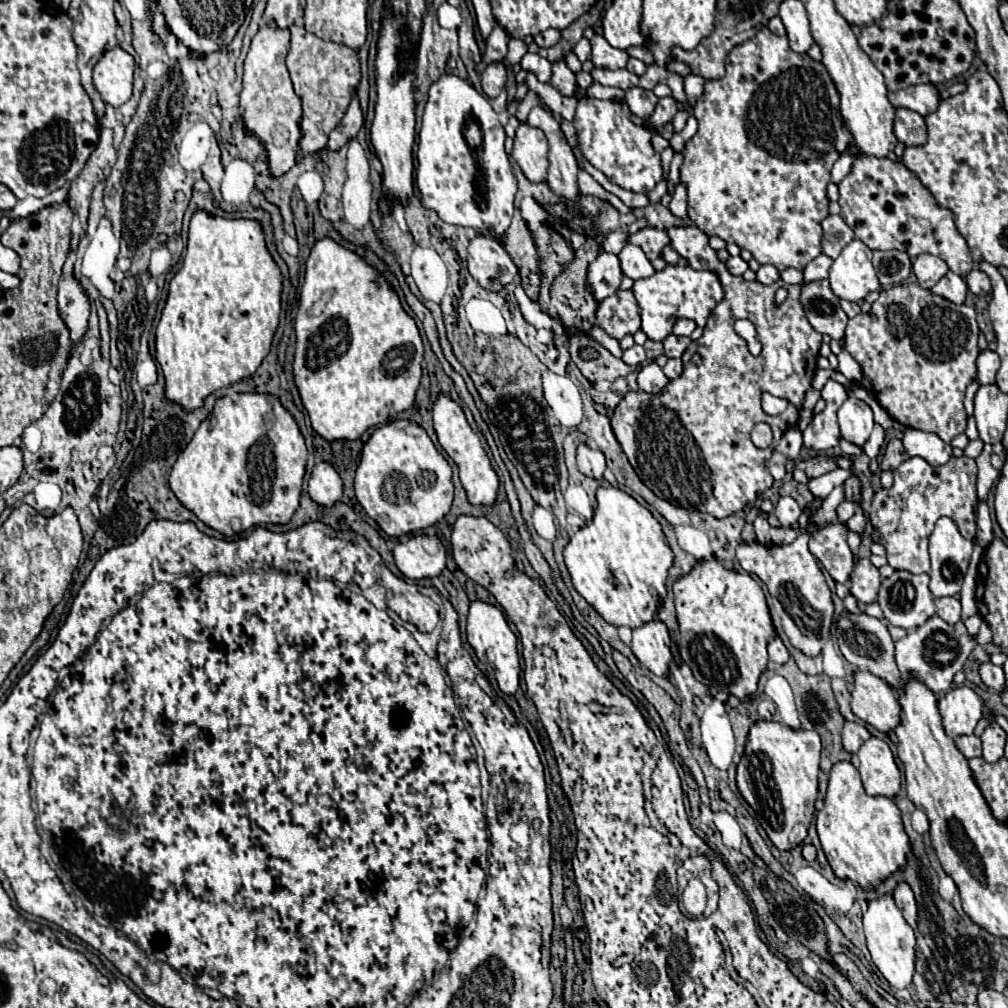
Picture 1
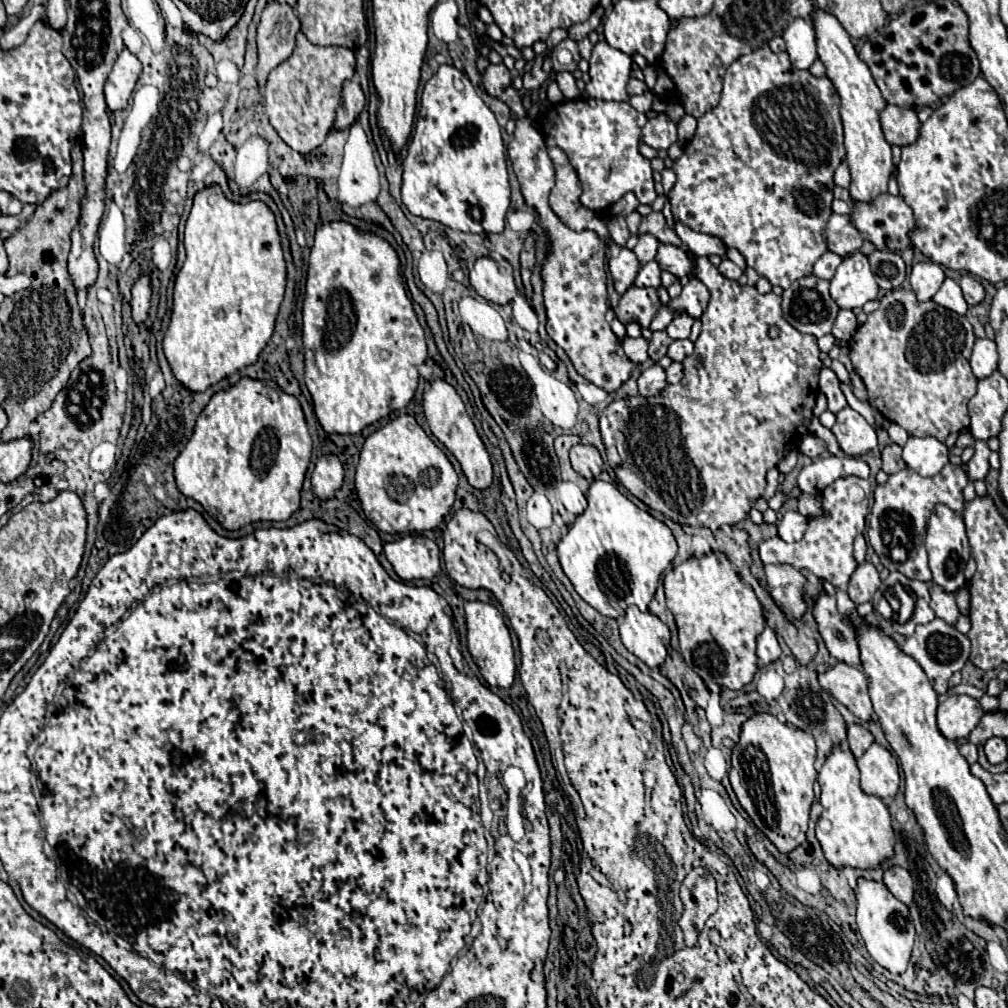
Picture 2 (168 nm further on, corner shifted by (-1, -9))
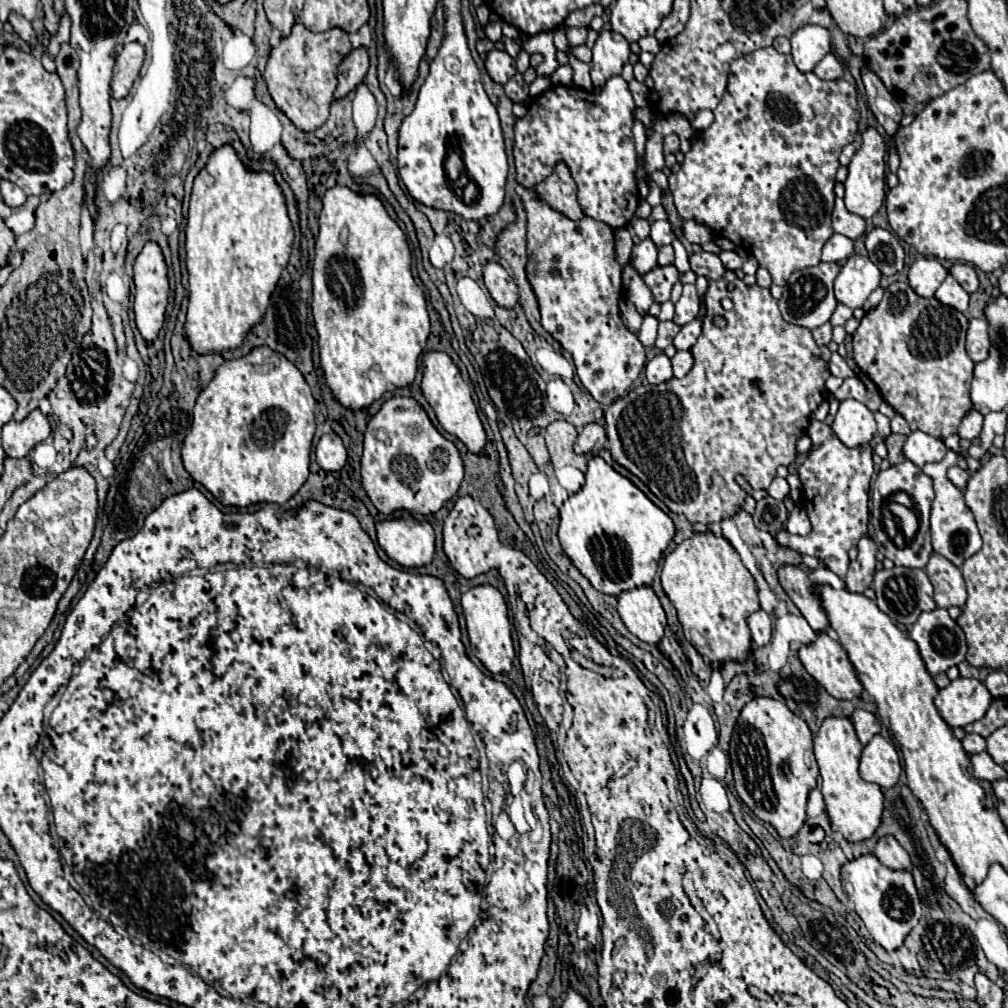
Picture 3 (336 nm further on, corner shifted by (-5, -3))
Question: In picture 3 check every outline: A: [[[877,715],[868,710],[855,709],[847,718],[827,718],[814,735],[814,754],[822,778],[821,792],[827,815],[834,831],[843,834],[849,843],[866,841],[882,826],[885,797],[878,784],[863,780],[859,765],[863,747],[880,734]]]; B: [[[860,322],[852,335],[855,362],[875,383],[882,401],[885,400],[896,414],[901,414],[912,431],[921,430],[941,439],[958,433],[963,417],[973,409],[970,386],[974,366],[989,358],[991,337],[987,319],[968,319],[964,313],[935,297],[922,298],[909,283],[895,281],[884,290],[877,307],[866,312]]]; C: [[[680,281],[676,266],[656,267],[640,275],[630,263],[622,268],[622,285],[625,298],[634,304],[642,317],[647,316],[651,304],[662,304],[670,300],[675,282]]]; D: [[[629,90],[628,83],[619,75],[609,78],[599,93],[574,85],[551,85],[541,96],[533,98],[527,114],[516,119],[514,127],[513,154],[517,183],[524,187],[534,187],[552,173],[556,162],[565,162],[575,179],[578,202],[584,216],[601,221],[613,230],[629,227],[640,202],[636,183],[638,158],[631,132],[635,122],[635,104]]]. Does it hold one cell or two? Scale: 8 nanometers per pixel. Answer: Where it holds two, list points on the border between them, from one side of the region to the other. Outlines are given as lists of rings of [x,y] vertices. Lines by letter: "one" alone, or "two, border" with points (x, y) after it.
A: two, border (850, 717), (856, 738), (864, 746)
B: two, border (970, 319), (965, 335), (965, 350), (974, 364)
C: two, border (642, 275), (641, 279), (650, 289), (653, 302)
D: one

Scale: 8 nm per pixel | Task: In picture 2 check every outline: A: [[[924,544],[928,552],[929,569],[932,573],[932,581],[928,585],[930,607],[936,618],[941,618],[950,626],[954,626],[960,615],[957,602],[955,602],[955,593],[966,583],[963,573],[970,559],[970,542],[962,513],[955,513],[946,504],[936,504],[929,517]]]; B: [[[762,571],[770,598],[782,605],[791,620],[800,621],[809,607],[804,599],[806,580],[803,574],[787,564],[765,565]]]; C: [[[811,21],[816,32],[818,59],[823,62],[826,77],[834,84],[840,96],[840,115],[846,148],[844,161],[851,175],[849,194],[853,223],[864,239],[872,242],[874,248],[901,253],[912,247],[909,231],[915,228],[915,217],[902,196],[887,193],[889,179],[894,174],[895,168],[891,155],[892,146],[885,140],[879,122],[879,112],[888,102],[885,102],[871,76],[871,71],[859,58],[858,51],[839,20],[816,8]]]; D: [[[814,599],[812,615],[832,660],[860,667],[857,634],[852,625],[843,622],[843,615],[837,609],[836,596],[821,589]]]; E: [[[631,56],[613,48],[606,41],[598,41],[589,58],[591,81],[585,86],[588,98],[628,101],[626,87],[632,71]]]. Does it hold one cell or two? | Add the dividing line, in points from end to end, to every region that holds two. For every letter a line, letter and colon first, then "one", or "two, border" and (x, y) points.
A: two, border (931, 583), (936, 583), (946, 591), (955, 592)
B: one
C: two, border (886, 193), (879, 194), (869, 202), (859, 201), (851, 204)
D: one
E: one

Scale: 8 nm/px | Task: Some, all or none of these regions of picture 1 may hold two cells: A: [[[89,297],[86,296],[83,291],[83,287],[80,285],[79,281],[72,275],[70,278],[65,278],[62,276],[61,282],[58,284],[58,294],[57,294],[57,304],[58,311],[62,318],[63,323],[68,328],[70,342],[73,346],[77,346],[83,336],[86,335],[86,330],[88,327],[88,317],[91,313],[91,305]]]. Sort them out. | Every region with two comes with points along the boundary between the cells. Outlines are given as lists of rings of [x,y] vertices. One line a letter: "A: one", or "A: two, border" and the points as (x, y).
A: one

